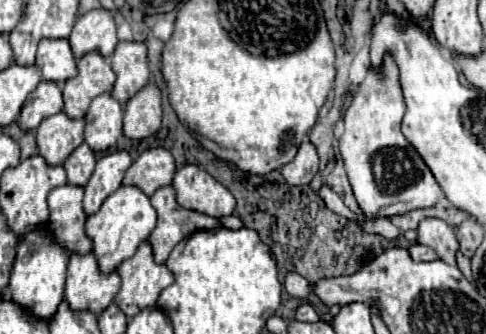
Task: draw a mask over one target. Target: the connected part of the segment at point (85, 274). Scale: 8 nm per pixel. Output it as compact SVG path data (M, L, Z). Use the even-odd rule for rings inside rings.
M92 253L70 255L64 291L64 299L68 301L70 309L100 315L114 301L118 291L120 291L118 273L102 275Z

